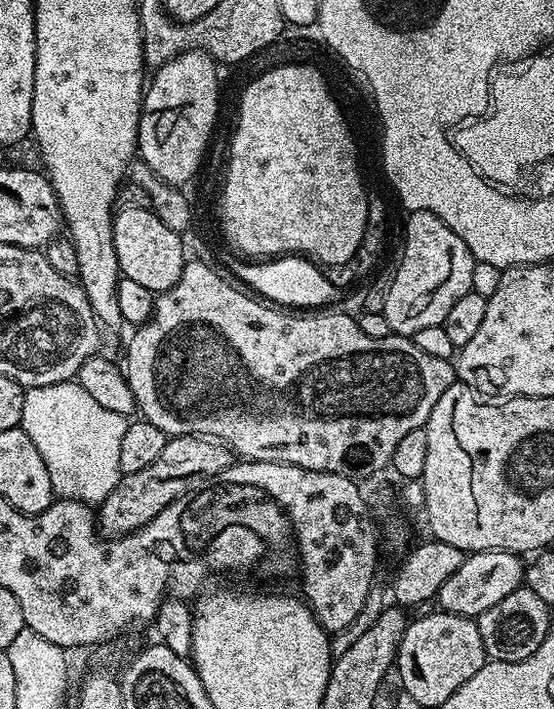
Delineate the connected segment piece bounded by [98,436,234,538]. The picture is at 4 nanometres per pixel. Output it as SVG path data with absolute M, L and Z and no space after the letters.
M173 436L162 446L155 462L138 470L135 474L123 474L118 486L98 506L98 528L105 537L125 536L150 522L170 502L196 491L201 482L211 481L212 477L226 470L234 463L231 448L207 436Z

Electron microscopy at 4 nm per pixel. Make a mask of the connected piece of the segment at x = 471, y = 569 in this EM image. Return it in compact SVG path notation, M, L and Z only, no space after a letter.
M490 550L489 552L474 552L465 555L462 566L446 578L440 587L438 604L441 609L450 614L478 618L490 606L498 606L506 594L514 594L524 584L525 561L515 552Z

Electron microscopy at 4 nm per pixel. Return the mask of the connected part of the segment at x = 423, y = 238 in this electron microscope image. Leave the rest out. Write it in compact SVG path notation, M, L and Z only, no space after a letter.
M426 210L408 212L408 221L404 224L404 249L400 252L400 265L388 284L388 293L384 296L382 311L389 329L395 335L411 337L418 330L426 326L438 326L443 324L446 314L462 298L462 294L472 291L472 279L474 278L474 266L477 260L470 254L466 242L438 218L438 214L430 214Z

